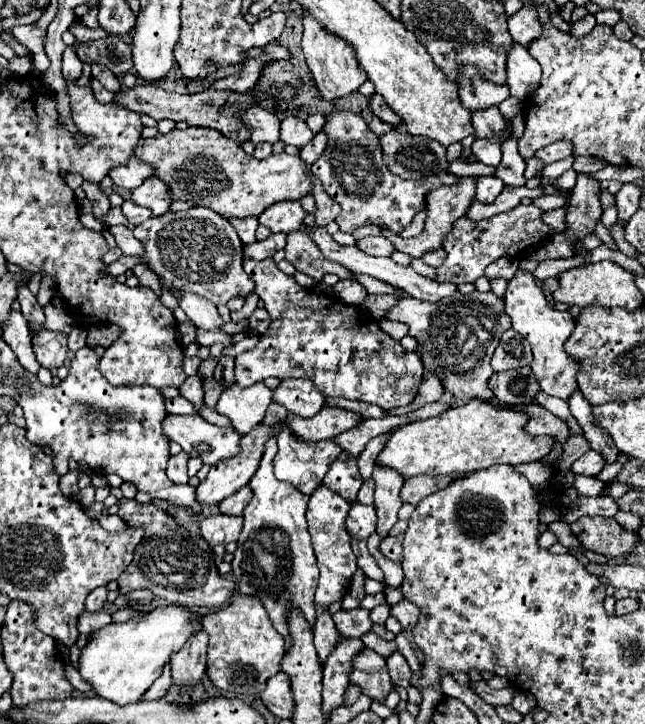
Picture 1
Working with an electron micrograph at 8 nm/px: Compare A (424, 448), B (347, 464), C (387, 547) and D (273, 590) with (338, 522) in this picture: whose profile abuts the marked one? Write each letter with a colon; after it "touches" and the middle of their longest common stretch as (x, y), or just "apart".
A: apart
B: touches (336, 493)
C: apart
D: touches (313, 550)

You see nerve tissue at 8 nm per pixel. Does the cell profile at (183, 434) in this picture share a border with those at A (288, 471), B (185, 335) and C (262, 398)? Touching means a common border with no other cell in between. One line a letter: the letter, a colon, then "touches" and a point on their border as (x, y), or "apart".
A: apart
B: apart
C: touches (236, 430)

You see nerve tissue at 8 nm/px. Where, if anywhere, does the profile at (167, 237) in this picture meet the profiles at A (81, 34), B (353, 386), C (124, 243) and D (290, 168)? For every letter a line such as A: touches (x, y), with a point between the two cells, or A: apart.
A: apart
B: touches (248, 275)
C: touches (137, 255)
D: touches (213, 210)

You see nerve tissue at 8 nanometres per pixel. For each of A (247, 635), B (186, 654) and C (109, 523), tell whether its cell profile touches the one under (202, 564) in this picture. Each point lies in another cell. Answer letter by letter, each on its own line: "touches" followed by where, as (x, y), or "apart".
A: touches (222, 606)
B: apart
C: touches (122, 519)

